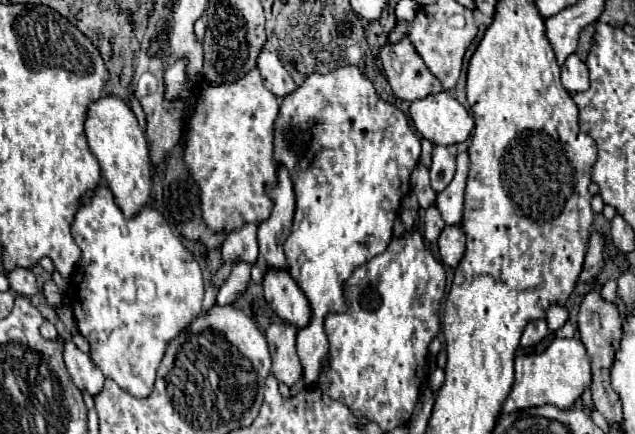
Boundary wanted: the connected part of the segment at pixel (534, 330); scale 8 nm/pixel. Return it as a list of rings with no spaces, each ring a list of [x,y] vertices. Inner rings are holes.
[[[536,319],[536,321],[530,321],[522,333],[522,347],[530,347],[530,345],[536,345],[538,341],[542,341],[544,337],[548,335],[548,327],[546,327],[546,321],[544,319]]]

